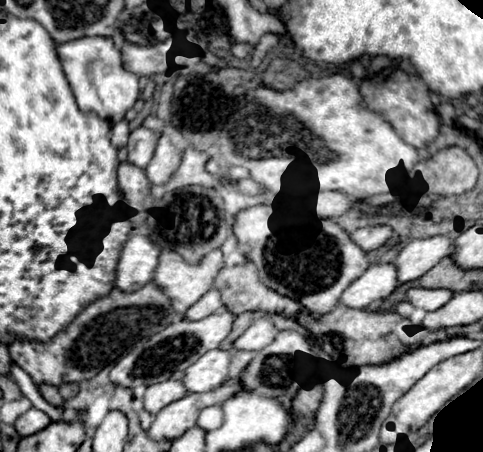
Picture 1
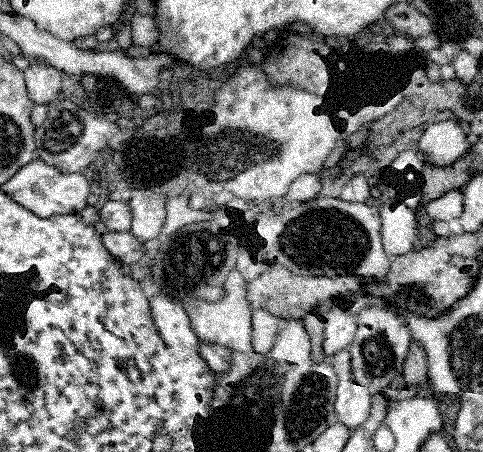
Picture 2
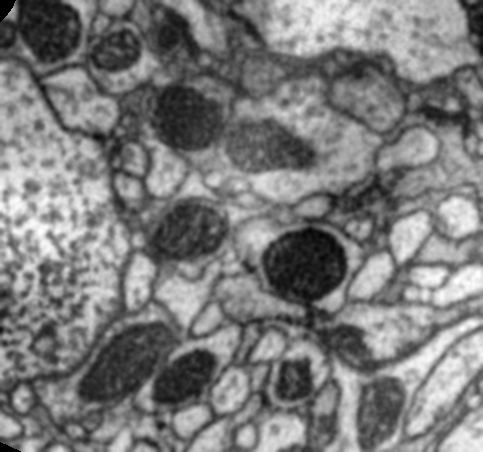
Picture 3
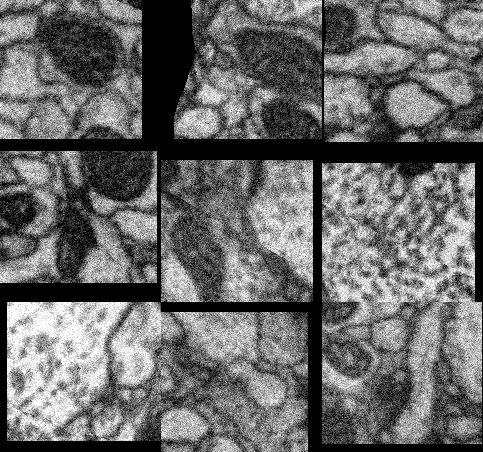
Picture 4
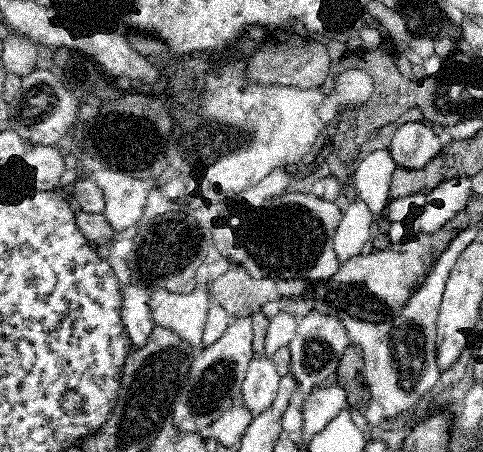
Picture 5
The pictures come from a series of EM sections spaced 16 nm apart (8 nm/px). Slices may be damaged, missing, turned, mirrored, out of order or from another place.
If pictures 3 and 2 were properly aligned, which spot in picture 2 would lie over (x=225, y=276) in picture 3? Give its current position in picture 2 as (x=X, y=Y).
(x=249, y=282)

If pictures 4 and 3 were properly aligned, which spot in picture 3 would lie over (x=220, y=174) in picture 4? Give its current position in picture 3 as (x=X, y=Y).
(x=233, y=61)

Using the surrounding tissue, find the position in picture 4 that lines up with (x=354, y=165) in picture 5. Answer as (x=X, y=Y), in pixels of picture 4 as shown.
(x=188, y=403)

